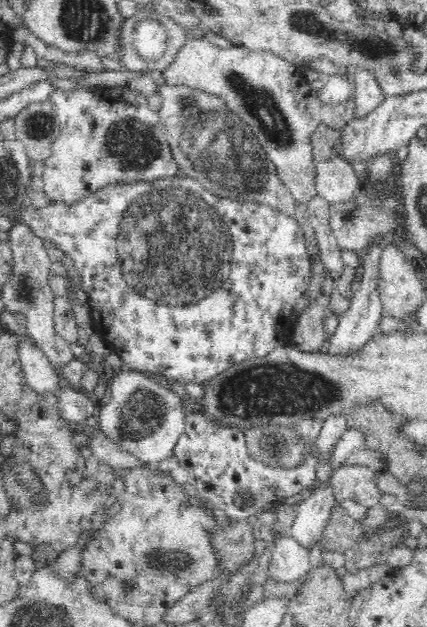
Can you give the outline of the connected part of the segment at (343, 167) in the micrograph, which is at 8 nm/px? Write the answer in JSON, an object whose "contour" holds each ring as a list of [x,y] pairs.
{"contour":[[[342,156],[317,165],[317,195],[326,199],[332,207],[351,199],[362,186],[353,164],[346,162]]]}

